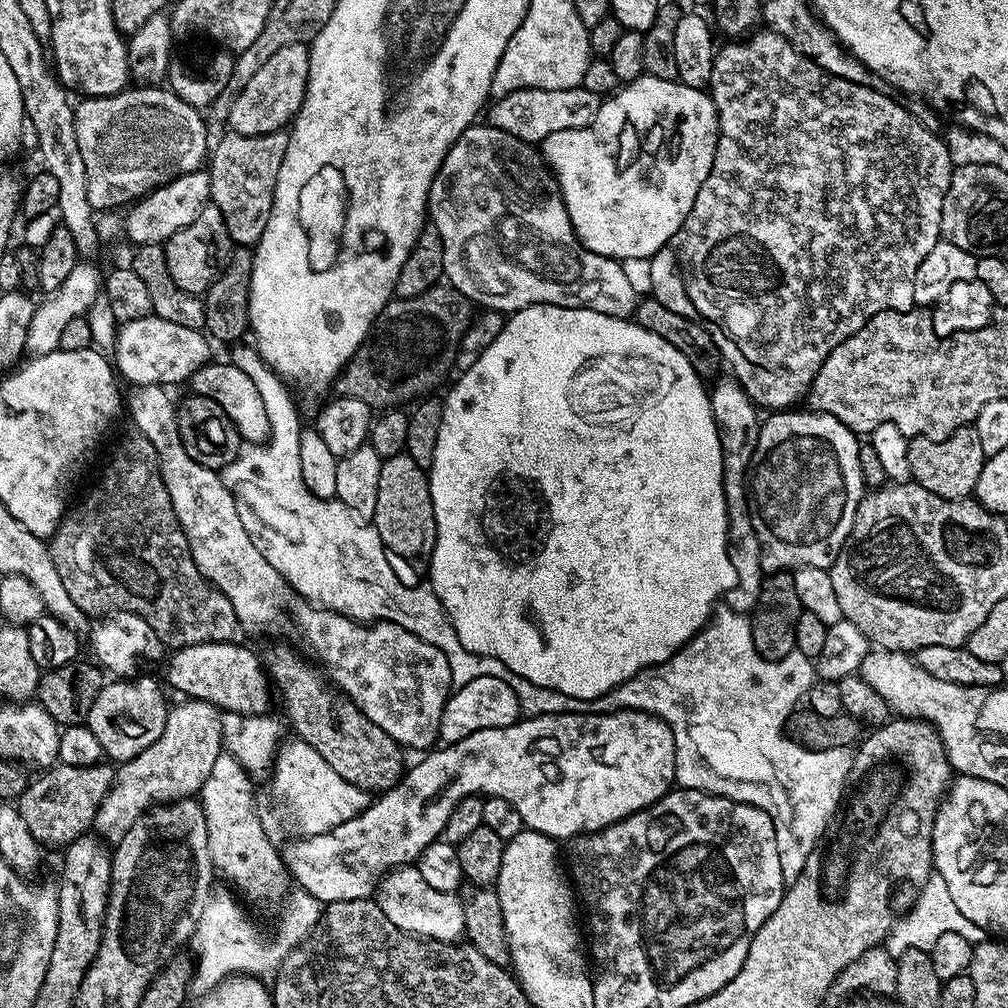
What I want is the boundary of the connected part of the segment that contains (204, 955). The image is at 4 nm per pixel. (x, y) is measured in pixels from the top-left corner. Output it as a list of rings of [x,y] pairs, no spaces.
[[[303,890],[288,900],[288,905],[281,914],[280,929],[273,940],[248,917],[248,912],[228,892],[213,891],[206,902],[206,910],[202,910],[200,924],[196,928],[194,944],[200,957],[195,957],[192,974],[191,991],[196,994],[207,994],[218,987],[230,976],[255,976],[264,978],[275,973],[285,956],[296,945],[308,939],[312,928],[320,920],[322,905],[319,900]]]

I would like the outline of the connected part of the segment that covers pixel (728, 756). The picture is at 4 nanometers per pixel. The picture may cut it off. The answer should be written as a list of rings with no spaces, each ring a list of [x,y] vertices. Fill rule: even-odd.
[[[264,370],[264,373],[253,371],[251,377],[254,386],[258,386],[258,394],[262,394],[272,434],[263,444],[245,443],[236,455],[236,460],[223,468],[222,475],[224,485],[228,487],[238,506],[238,518],[242,518],[246,534],[250,534],[254,546],[262,550],[262,558],[266,558],[266,562],[270,562],[270,566],[274,566],[278,574],[282,574],[290,582],[304,580],[303,595],[308,598],[320,596],[319,607],[329,608],[332,612],[361,622],[391,620],[393,624],[401,624],[418,638],[438,646],[438,650],[442,650],[442,654],[446,654],[450,662],[452,683],[456,688],[466,686],[466,682],[474,682],[474,678],[483,676],[502,678],[514,690],[521,713],[528,716],[559,712],[614,712],[621,708],[633,708],[664,720],[672,728],[676,743],[675,783],[681,788],[694,788],[700,782],[696,780],[713,776],[716,779],[714,788],[719,795],[761,808],[774,822],[782,862],[782,878],[785,882],[791,882],[798,878],[798,874],[802,874],[806,858],[810,858],[813,850],[825,839],[845,799],[854,763],[853,753],[847,748],[812,752],[809,748],[794,743],[786,731],[788,717],[797,711],[798,705],[807,697],[814,683],[814,664],[806,658],[806,654],[795,651],[786,654],[786,658],[781,660],[764,660],[752,645],[751,623],[741,613],[728,607],[727,603],[720,602],[717,603],[711,620],[705,624],[703,632],[689,640],[684,647],[674,654],[664,656],[664,660],[640,664],[640,668],[636,668],[632,676],[620,676],[616,684],[608,684],[608,688],[604,688],[604,692],[596,692],[596,696],[572,696],[572,692],[564,692],[564,688],[548,688],[548,684],[536,684],[536,680],[528,680],[524,672],[520,672],[520,676],[508,676],[508,672],[504,672],[500,664],[492,664],[492,660],[476,660],[476,654],[466,650],[466,646],[458,642],[458,634],[431,587],[398,582],[394,570],[390,570],[390,562],[386,562],[384,543],[375,524],[357,520],[356,515],[340,500],[320,500],[310,494],[310,490],[302,482],[302,470],[298,462],[302,425],[289,385],[268,370]]]

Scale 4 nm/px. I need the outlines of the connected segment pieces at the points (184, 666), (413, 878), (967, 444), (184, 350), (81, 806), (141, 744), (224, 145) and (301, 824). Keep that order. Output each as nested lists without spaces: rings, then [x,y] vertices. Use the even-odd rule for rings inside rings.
[[[237,642],[195,644],[177,648],[167,657],[169,689],[177,688],[183,697],[204,700],[227,712],[262,716],[269,711],[270,681],[259,655]]]
[[[405,866],[388,873],[376,886],[374,899],[377,906],[398,926],[417,938],[440,940],[444,944],[459,941],[465,935],[463,902],[455,892],[439,892],[422,878],[419,867]]]
[[[972,426],[958,429],[945,440],[931,440],[925,436],[909,439],[908,453],[912,480],[930,490],[930,494],[938,494],[944,500],[962,500],[971,497],[986,459],[982,442],[975,427]]]
[[[153,314],[119,325],[116,342],[112,347],[112,358],[117,373],[128,375],[133,385],[169,386],[180,384],[183,380],[184,383],[191,381],[192,375],[213,359],[211,346],[209,337],[201,329],[177,326]]]
[[[59,762],[41,771],[18,799],[22,818],[26,818],[26,830],[42,846],[53,844],[57,850],[73,844],[95,825],[98,806],[106,798],[112,785],[114,768],[111,763],[101,762],[94,766],[66,766]]]
[[[148,676],[136,679],[116,678],[105,683],[98,698],[94,698],[94,706],[90,706],[88,729],[98,738],[105,757],[112,762],[123,762],[142,754],[142,750],[154,746],[154,742],[162,738],[162,730],[166,730],[170,704],[164,701],[165,689],[162,684],[160,689],[159,682]]]
[[[233,131],[220,141],[215,141],[206,164],[210,178],[210,200],[222,210],[226,230],[233,245],[254,246],[266,230],[270,218],[270,206],[274,202],[274,186],[278,182],[278,170],[282,167],[282,158],[286,154],[288,132],[258,134],[246,137]]]
[[[292,738],[289,744],[281,746],[276,756],[276,769],[272,772],[272,784],[284,799],[301,837],[317,836],[334,826],[342,826],[342,822],[353,820],[370,803],[369,793],[334,774],[326,758],[316,755],[315,750],[299,738]]]

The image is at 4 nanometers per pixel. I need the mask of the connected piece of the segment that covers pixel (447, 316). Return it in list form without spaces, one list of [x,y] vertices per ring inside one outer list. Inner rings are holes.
[[[437,286],[417,296],[405,300],[393,298],[372,323],[368,337],[358,346],[358,350],[348,360],[346,367],[334,381],[337,397],[349,396],[366,402],[374,410],[388,410],[400,406],[403,400],[415,401],[423,397],[431,388],[436,388],[444,380],[448,371],[453,371],[454,357],[460,340],[474,319],[473,305],[451,286]]]

